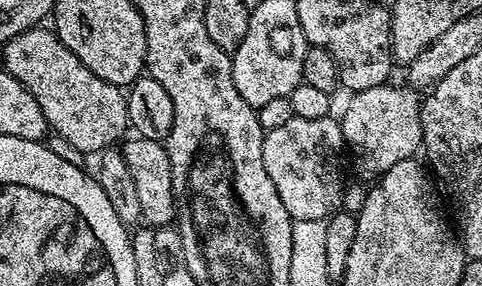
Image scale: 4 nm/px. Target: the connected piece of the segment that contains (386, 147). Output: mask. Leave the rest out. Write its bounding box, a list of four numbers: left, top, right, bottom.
[339,83,424,175]

